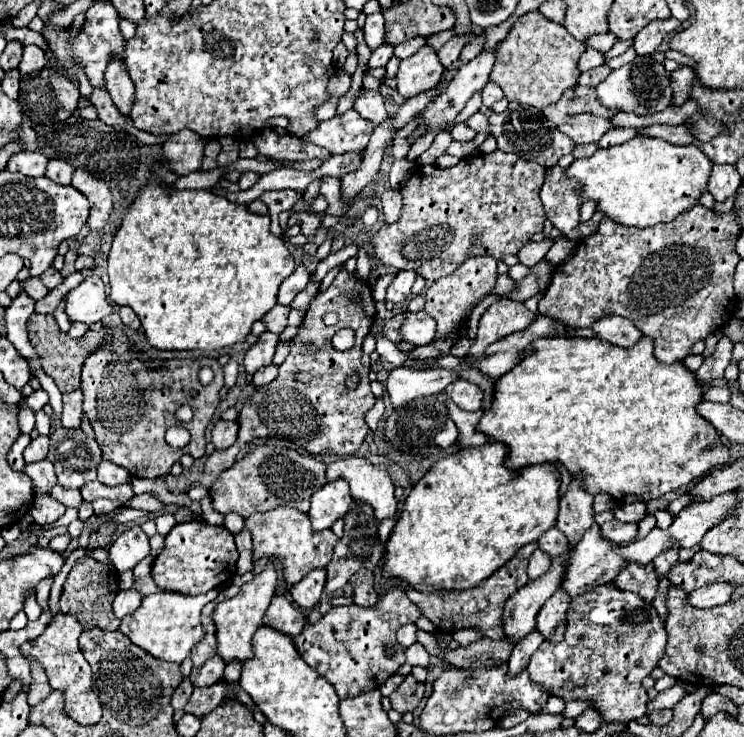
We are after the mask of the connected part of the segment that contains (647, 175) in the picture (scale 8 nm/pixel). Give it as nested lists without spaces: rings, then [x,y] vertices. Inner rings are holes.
[[[638,136],[638,138],[632,138],[632,140],[628,140],[624,144],[618,144],[618,146],[598,148],[596,154],[592,154],[590,158],[574,160],[564,172],[570,180],[578,182],[576,190],[578,190],[580,202],[594,200],[596,210],[604,212],[614,222],[618,222],[622,226],[646,228],[646,226],[654,226],[658,222],[670,222],[680,212],[694,206],[698,202],[700,194],[708,186],[710,170],[712,170],[712,162],[704,156],[704,152],[696,144],[674,146],[674,144],[668,144],[662,138]]]

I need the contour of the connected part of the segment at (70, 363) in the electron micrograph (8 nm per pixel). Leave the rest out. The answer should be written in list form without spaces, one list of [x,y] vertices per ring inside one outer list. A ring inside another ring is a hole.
[[[32,314],[28,318],[28,338],[42,362],[42,370],[58,384],[60,392],[72,392],[80,388],[80,368],[84,364],[84,358],[106,340],[106,330],[100,330],[100,332],[88,330],[82,338],[70,338],[66,332],[58,328],[52,316]]]

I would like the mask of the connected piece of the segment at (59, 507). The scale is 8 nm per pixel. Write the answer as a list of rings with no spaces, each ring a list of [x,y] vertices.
[[[38,494],[30,508],[30,516],[34,518],[34,524],[38,526],[54,524],[64,512],[66,512],[66,506],[54,500],[50,494]]]

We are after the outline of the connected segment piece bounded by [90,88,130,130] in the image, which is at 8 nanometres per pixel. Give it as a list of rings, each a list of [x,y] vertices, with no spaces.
[[[94,88],[90,94],[90,102],[96,108],[98,118],[104,124],[108,124],[116,130],[122,130],[122,128],[126,128],[126,124],[130,124],[130,118],[122,118],[122,114],[118,114],[118,108],[114,106],[106,88]]]

